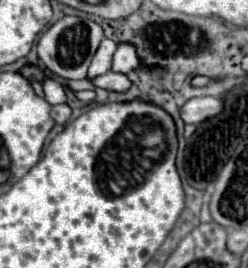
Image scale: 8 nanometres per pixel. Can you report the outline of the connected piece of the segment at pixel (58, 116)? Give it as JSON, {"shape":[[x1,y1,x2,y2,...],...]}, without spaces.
{"shape":[[54,105,52,111,50,111,50,117,54,119,54,123,60,123,64,125,68,119,70,119,70,107,68,105]]}

